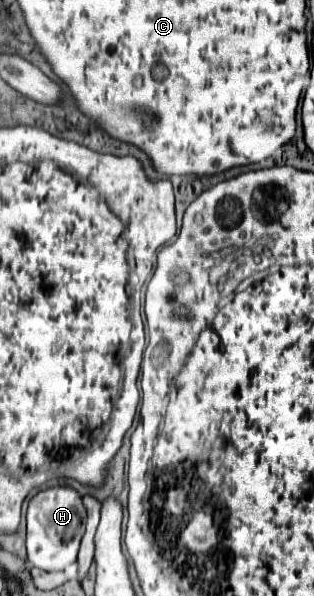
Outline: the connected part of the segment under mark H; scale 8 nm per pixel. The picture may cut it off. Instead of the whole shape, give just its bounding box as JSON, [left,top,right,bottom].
[28,482,84,572]

